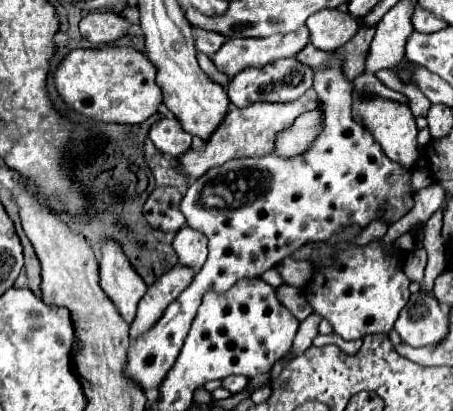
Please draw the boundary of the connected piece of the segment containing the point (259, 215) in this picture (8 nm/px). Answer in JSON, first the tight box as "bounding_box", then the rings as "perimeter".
{"bounding_box":[125,63,413,391],"perimeter":[[[331,63],[331,67],[319,69],[315,73],[313,89],[325,103],[325,131],[315,141],[311,151],[295,159],[279,159],[275,155],[231,159],[229,163],[213,167],[197,181],[189,183],[181,199],[181,213],[185,215],[187,225],[191,229],[205,233],[205,237],[209,239],[209,257],[193,277],[191,285],[177,297],[177,301],[173,301],[167,307],[167,311],[153,325],[153,329],[131,341],[125,373],[133,377],[145,391],[159,387],[167,371],[173,367],[177,353],[183,345],[183,337],[189,333],[191,321],[207,291],[225,293],[237,279],[259,277],[263,271],[271,269],[281,259],[289,257],[301,245],[311,241],[327,241],[343,225],[355,223],[365,227],[379,215],[379,209],[385,209],[385,221],[393,223],[413,207],[413,189],[409,183],[409,171],[389,161],[389,157],[381,151],[373,135],[357,121],[353,121],[351,117],[353,89],[349,85],[349,79],[343,77],[339,63]]]}

